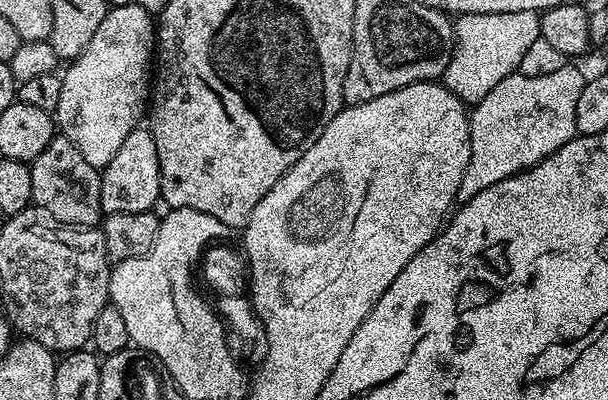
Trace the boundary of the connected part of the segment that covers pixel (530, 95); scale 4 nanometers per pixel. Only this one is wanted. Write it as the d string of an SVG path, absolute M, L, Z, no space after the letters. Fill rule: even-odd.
M565 63L562 69L557 69L554 73L537 73L534 77L528 77L525 71L512 73L472 106L469 113L471 159L467 159L467 171L463 171L463 183L459 183L458 202L469 201L479 195L479 191L487 191L487 187L495 187L495 183L503 183L503 179L522 173L532 165L538 165L542 159L559 151L563 143L578 136L575 127L575 106L579 103L579 95L587 77L573 65L576 64Z

